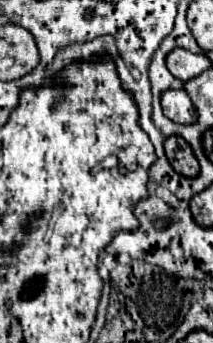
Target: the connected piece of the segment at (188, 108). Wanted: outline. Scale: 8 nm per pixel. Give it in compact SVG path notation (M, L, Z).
M170 89L166 93L162 93L162 109L164 109L164 115L168 119L172 119L174 123L180 123L180 125L194 125L196 123L196 111L194 111L194 105L188 97L188 93L184 89Z

